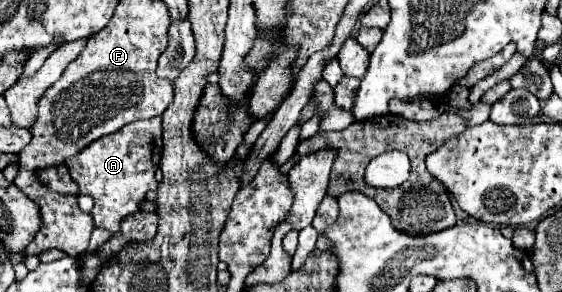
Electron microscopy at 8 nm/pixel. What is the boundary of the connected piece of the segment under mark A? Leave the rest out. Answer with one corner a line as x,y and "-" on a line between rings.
150,118
142,122
132,122
122,130
94,140
78,156
66,160
70,176
78,184
80,194
94,198
94,208
90,216
96,228
106,228
118,232
120,220
126,214
138,210
140,200
146,198
148,190
156,190
158,182
154,178
162,156
162,118

